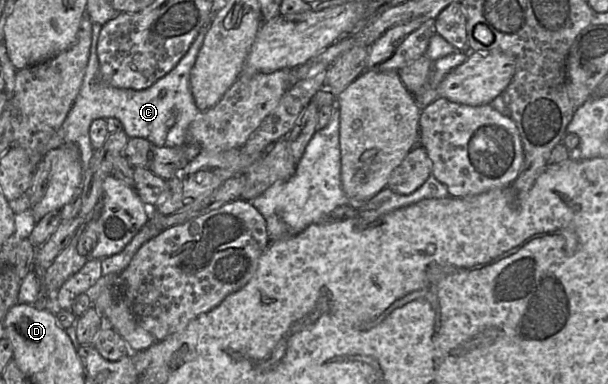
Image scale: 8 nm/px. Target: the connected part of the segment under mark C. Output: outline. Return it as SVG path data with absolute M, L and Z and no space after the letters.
M208 22L199 31L195 41L178 64L152 86L143 90L116 88L102 81L97 57L97 43L102 26L93 23L92 43L82 86L62 126L64 142L74 144L79 151L83 172L88 167L94 152L89 131L92 122L96 119L116 118L122 122L124 131L129 138L144 138L157 147L174 143L180 147L189 142L189 125L201 113L195 105L190 90L190 72L210 28L210 23Z

